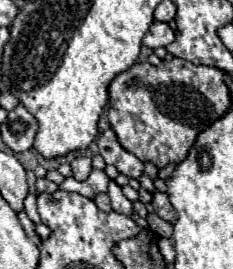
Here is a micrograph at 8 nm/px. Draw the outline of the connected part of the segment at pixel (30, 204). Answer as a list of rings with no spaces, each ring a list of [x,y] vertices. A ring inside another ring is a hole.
[[[28,194],[28,196],[26,196],[26,200],[24,200],[24,210],[26,210],[28,218],[30,218],[34,224],[40,222],[40,216],[38,216],[38,212],[36,212],[36,194]]]

